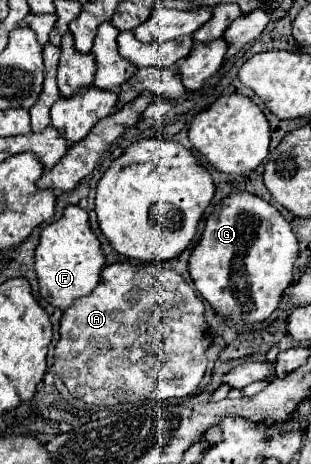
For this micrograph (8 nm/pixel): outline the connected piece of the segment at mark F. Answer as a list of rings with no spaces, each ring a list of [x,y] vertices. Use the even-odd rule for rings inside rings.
[[[66,206],[64,216],[42,230],[40,244],[34,252],[34,272],[38,276],[40,296],[54,308],[66,310],[96,288],[102,268],[104,256],[98,238],[90,230],[88,212],[80,206]]]

